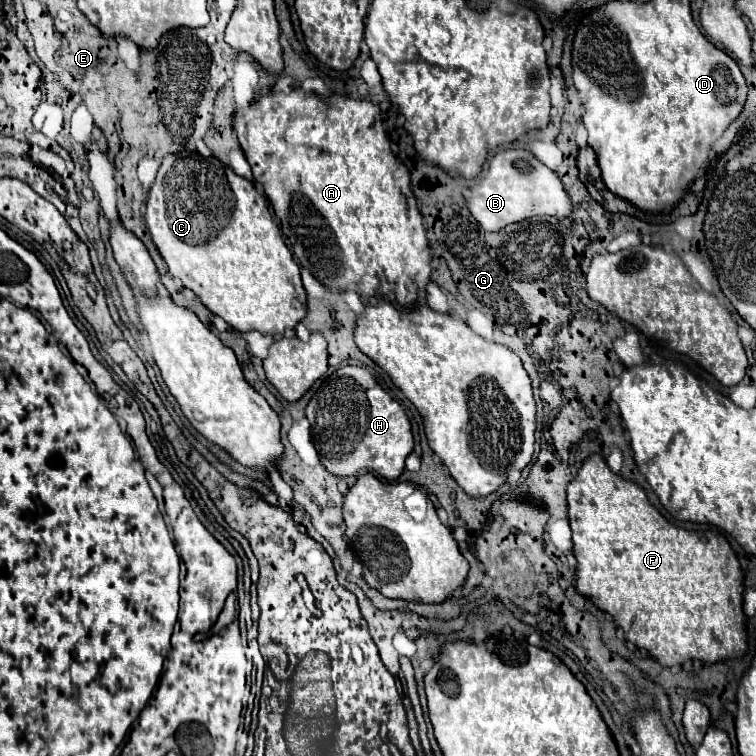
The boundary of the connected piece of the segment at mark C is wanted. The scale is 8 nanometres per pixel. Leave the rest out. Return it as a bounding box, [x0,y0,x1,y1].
[146,154,306,334]

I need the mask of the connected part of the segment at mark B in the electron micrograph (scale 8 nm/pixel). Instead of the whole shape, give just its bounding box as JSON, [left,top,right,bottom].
[466,148,572,232]

